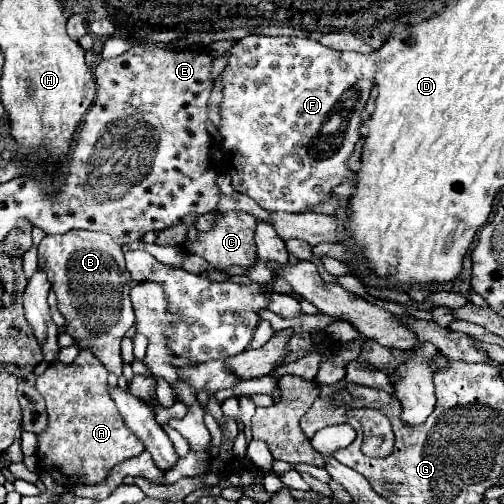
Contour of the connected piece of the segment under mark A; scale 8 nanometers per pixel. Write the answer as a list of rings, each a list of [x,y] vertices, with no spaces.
[[[80,351],[80,355],[74,359],[72,365],[64,365],[56,361],[36,381],[36,389],[46,399],[46,407],[48,407],[48,429],[42,435],[38,435],[36,455],[40,459],[40,465],[48,471],[48,475],[56,483],[64,485],[66,489],[72,489],[76,483],[86,483],[86,485],[100,483],[102,479],[106,479],[108,471],[116,463],[140,455],[144,451],[140,439],[136,439],[132,431],[124,427],[124,421],[120,419],[120,411],[108,393],[106,379],[108,379],[106,367],[92,353]]]

